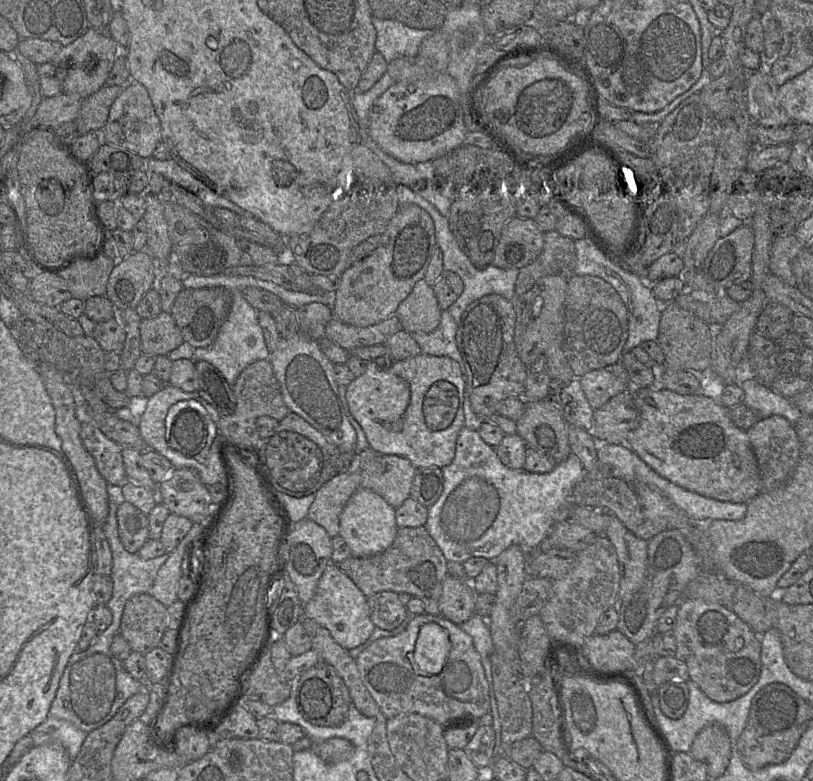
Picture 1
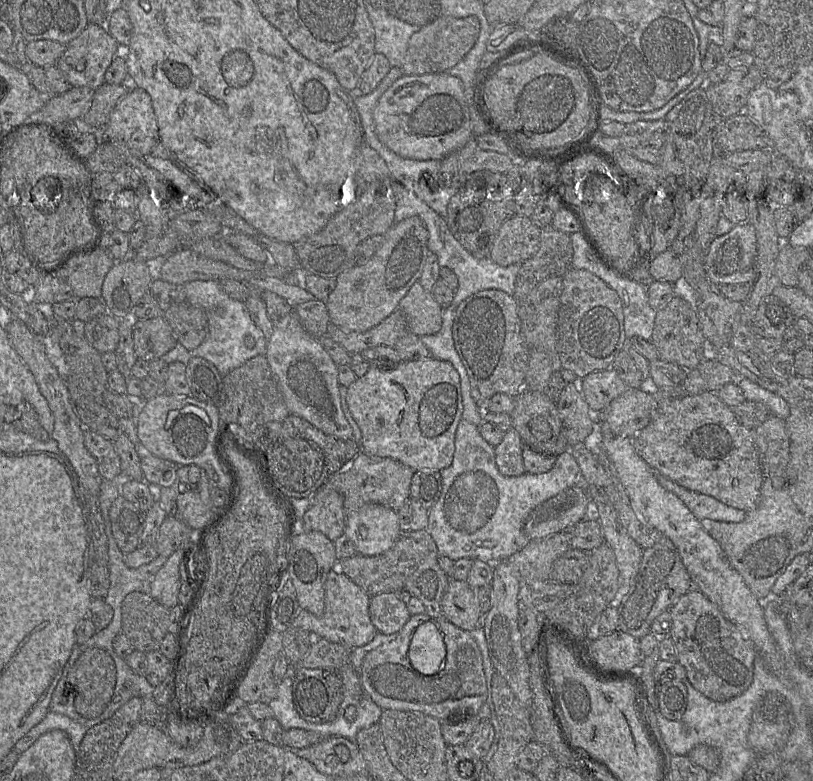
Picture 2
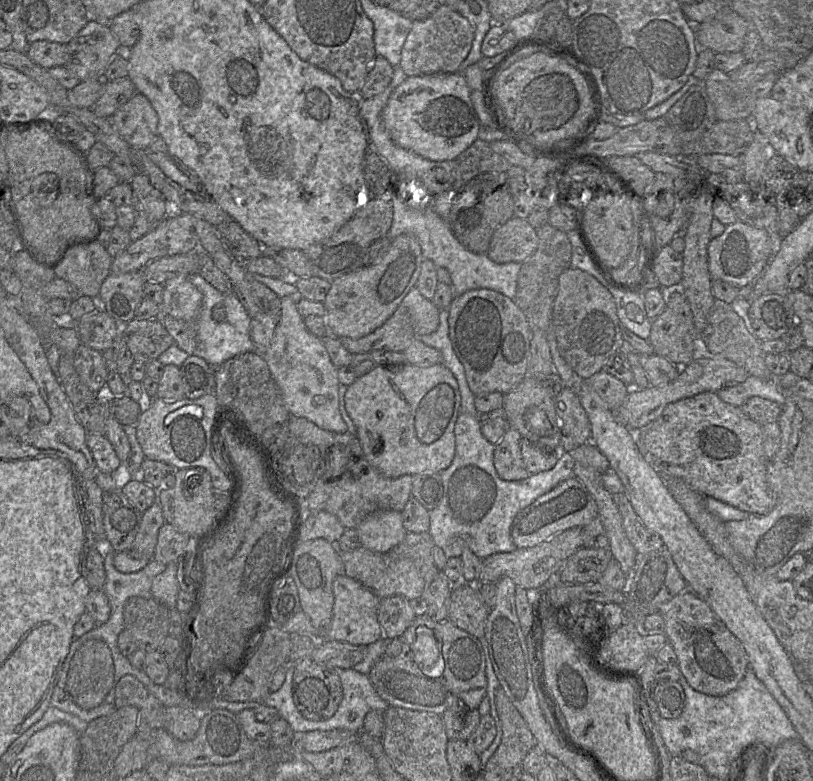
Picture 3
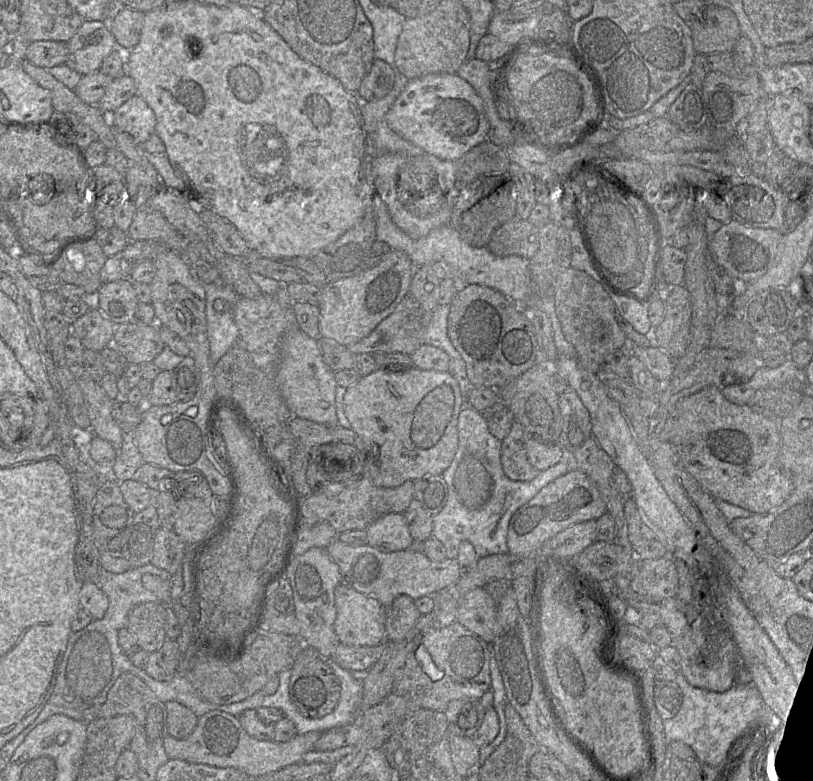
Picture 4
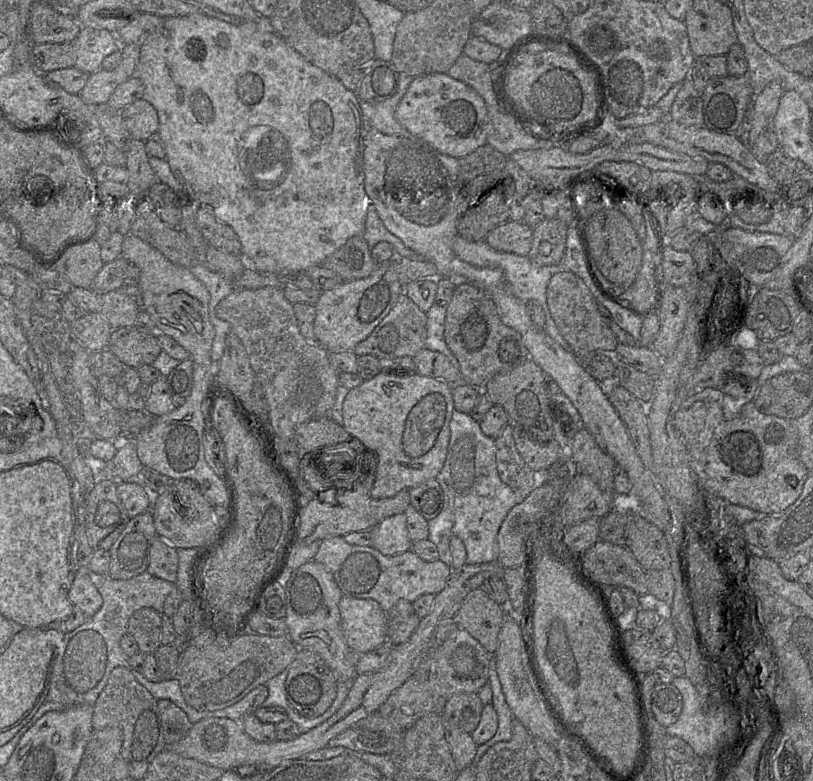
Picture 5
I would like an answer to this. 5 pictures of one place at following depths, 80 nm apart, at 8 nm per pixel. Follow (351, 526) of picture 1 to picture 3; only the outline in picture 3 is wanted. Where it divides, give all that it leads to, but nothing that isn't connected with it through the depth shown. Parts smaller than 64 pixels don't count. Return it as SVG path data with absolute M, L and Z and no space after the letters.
M394 510L375 511L367 515L356 531L361 546L376 553L392 550L407 534L401 513Z

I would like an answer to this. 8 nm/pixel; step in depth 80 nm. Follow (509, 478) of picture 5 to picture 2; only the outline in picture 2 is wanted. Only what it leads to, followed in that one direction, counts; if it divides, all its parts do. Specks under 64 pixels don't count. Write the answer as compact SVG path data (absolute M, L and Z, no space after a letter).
M514 428L505 432L494 450L496 466L502 475L520 476L526 472L522 459L522 439Z

